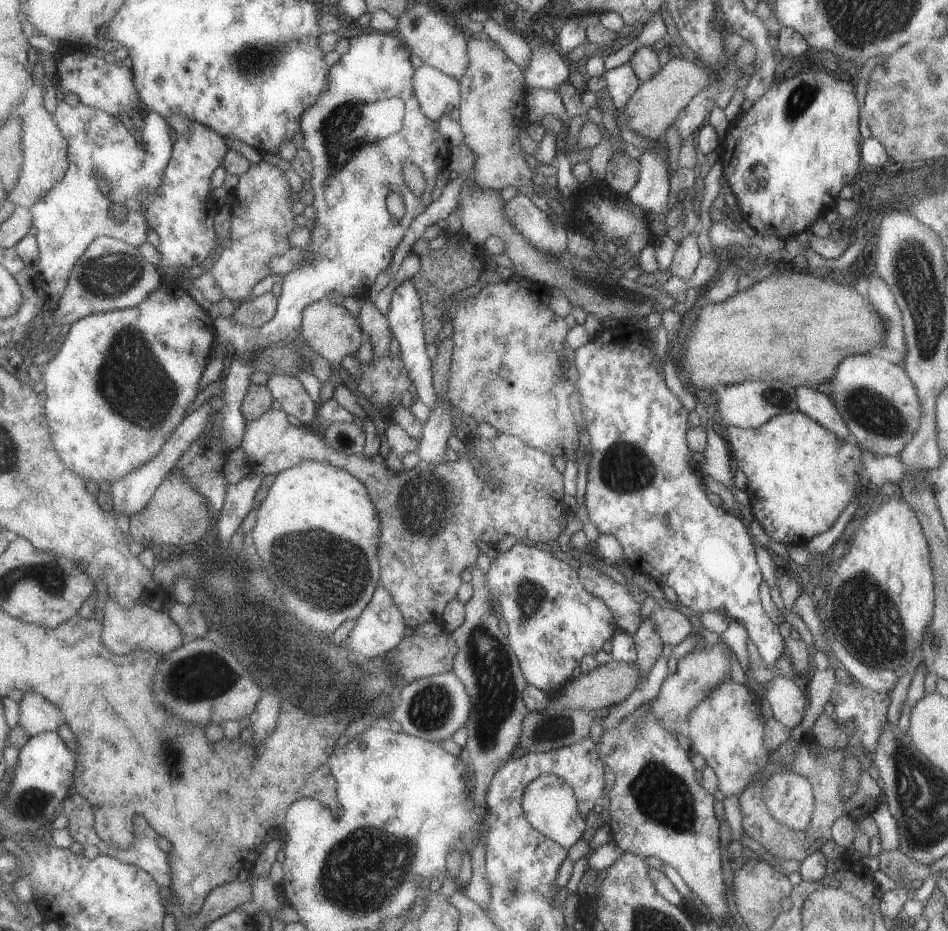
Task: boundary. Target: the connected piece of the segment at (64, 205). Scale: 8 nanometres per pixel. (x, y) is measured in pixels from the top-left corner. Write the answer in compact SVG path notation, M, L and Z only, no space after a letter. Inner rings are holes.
M59 102L54 119L68 142L70 170L54 189L30 209L40 244L37 267L43 272L49 298L59 304L70 284L75 264L95 239L115 237L136 247L152 240L148 234L149 228L154 228L144 213L142 194L149 197L159 194L167 165L174 153L176 138L171 123L162 114L153 111L143 118L145 124L139 134L129 132L115 115L83 102L75 108L67 102ZM100 176L108 181L108 194L99 188ZM115 204L129 209L130 215L125 221L117 221L110 213Z

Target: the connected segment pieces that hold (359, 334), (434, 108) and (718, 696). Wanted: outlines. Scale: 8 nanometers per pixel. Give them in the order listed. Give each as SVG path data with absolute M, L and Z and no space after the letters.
M321 299L307 306L304 312L304 321L300 339L315 350L320 356L326 358L335 370L340 370L340 364L350 354L356 355L366 340L362 323L359 317L353 316L343 305L339 306Z
M429 65L414 69L414 95L427 119L438 121L445 108L459 106L461 86L453 77Z
M729 678L714 687L688 715L688 728L684 733L689 738L691 750L693 754L700 754L711 767L724 797L739 796L750 777L767 764L769 751L763 747L762 701L746 684L739 685Z

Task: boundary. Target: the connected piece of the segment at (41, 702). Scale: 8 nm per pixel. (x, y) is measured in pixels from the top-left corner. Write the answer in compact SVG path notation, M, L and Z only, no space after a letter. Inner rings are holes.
M39 693L23 694L19 702L19 712L19 721L16 724L22 727L29 737L47 731L58 732L67 724L61 708Z

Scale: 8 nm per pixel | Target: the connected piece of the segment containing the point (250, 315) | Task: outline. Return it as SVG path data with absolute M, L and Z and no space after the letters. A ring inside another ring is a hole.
M269 291L259 297L249 298L235 312L235 322L250 327L262 327L276 317L278 297Z

